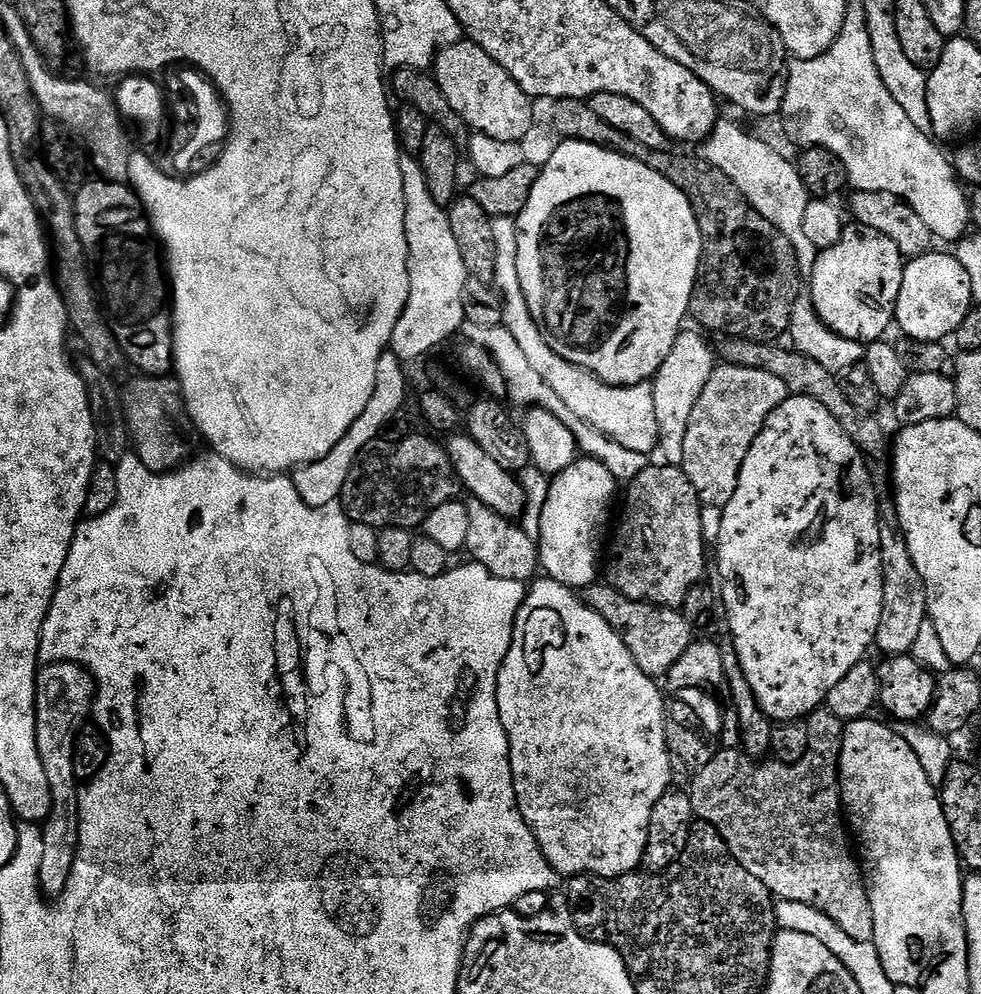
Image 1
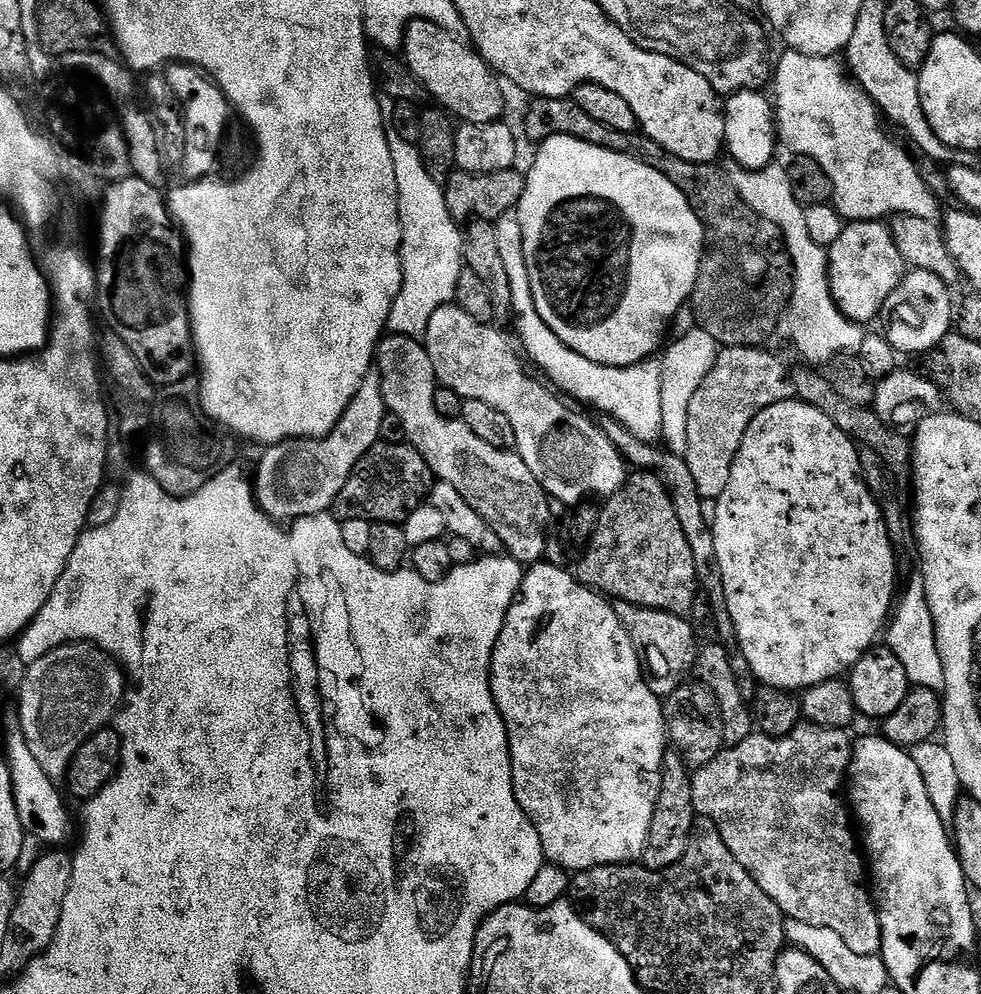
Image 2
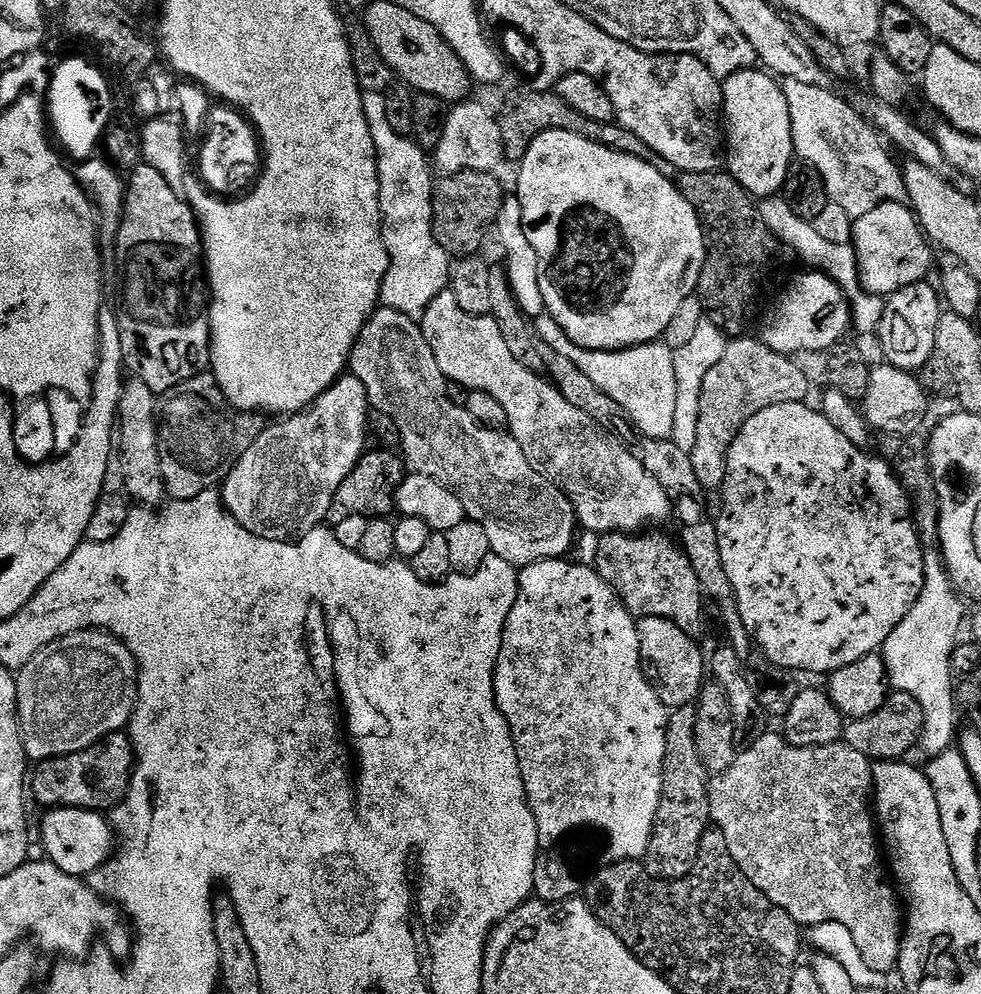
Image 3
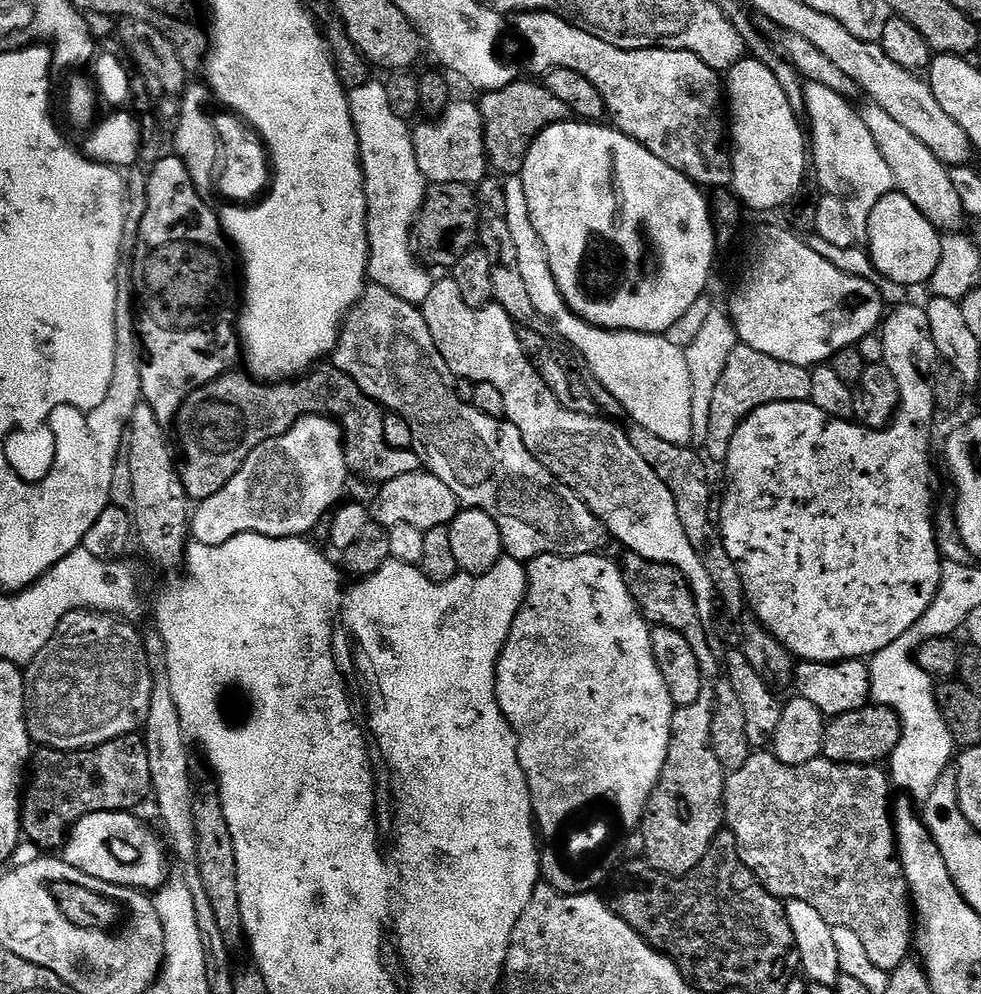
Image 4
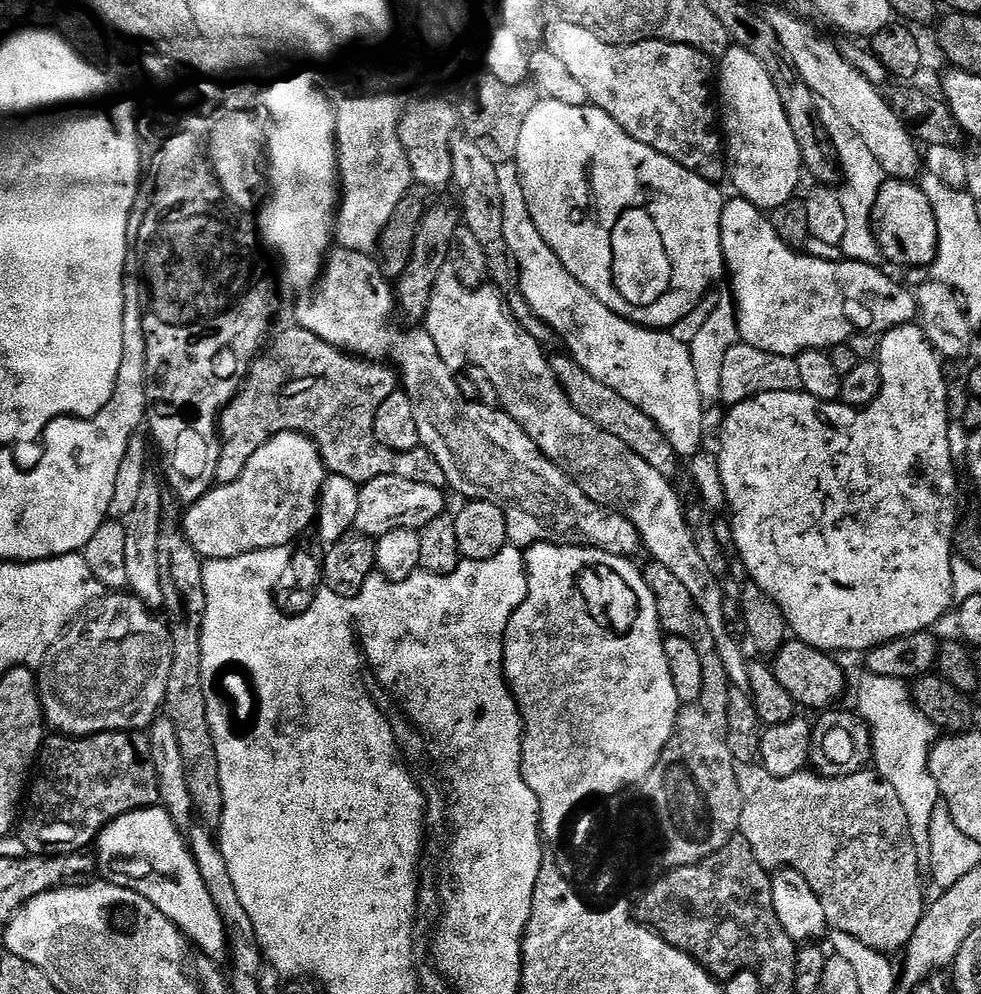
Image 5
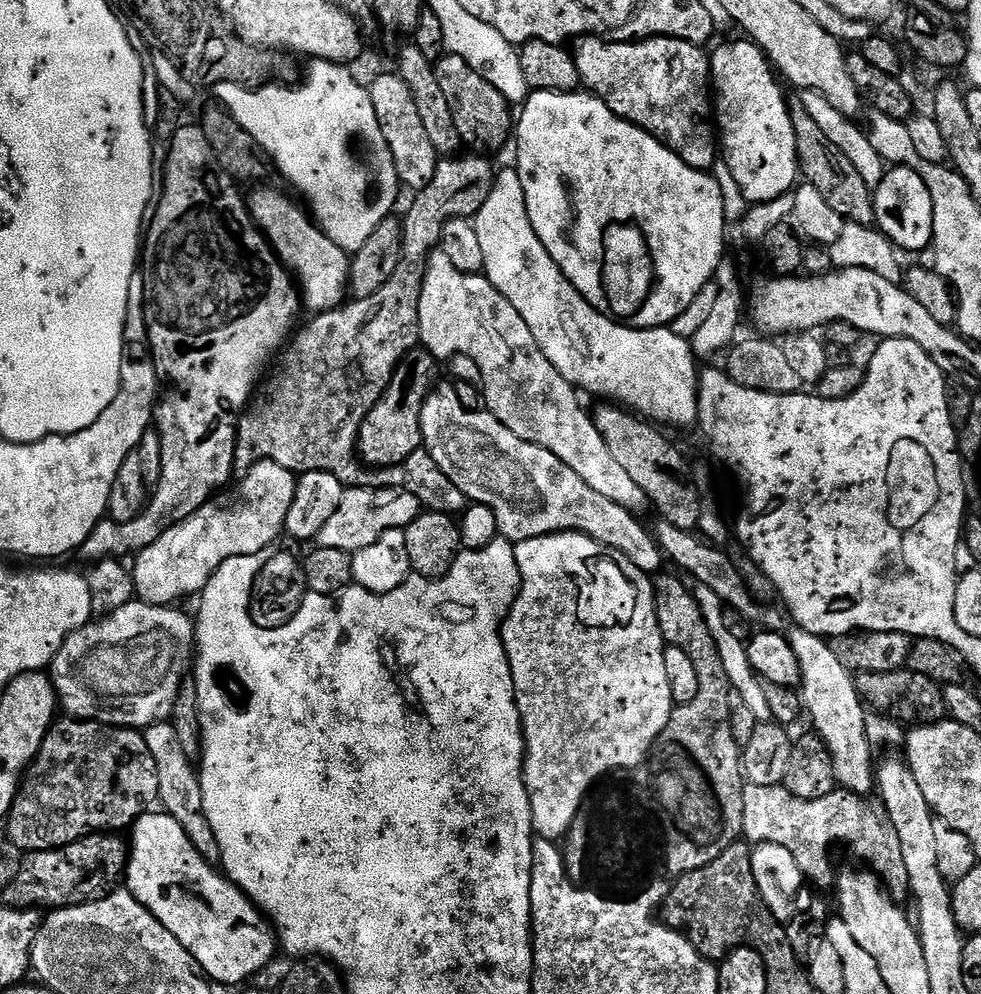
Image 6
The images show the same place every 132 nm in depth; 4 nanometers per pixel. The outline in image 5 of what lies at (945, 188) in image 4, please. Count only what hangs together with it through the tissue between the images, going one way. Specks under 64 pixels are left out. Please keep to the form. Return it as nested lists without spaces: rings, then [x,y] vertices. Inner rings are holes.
[[[784,8],[769,11],[767,17],[782,42],[784,52],[796,67],[802,83],[810,86],[817,100],[830,102],[837,114],[842,114],[842,119],[849,126],[854,126],[854,134],[858,134],[858,138],[866,142],[870,154],[878,158],[878,166],[882,166],[885,177],[915,181],[922,168],[922,152],[917,141],[913,140],[912,133],[905,128],[896,111],[892,109],[889,97],[883,96],[880,93],[883,91],[872,84],[870,78],[854,70],[843,51],[839,47],[835,48],[830,41],[823,40],[816,33],[814,25],[799,20],[794,13],[787,12]]]

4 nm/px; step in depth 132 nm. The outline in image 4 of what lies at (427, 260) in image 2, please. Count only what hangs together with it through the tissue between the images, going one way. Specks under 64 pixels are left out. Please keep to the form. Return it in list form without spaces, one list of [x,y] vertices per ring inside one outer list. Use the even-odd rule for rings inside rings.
[[[370,79],[366,86],[351,89],[348,105],[358,134],[368,199],[368,279],[390,290],[390,294],[398,294],[402,302],[422,306],[430,294],[434,276],[414,251],[414,225],[430,185],[422,170],[418,170],[418,158],[414,158],[412,128],[409,121],[394,114],[390,97],[379,79]]]

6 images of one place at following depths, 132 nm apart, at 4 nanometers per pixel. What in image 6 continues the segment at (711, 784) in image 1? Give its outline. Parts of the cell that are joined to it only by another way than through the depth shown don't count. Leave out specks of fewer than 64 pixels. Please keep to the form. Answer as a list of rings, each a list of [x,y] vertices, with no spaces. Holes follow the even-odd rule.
[[[745,783],[743,839],[752,846],[773,844],[790,850],[790,854],[794,854],[794,862],[798,862],[805,877],[817,889],[833,887],[834,871],[832,872],[832,856],[828,853],[828,848],[835,844],[845,844],[883,880],[884,887],[891,892],[893,900],[900,902],[910,892],[906,861],[902,858],[902,842],[898,840],[898,830],[894,830],[894,822],[888,817],[883,803],[876,798],[868,799],[872,798],[847,790],[837,790],[826,794],[826,798],[807,800],[798,798],[783,784],[758,786]]]

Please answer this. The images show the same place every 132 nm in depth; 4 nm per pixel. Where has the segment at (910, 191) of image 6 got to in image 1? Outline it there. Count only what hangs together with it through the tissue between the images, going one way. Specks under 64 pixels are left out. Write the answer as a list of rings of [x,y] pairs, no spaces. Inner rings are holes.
[[[849,223],[840,241],[823,249],[812,267],[810,295],[816,313],[842,338],[858,340],[865,346],[879,341],[883,337],[880,335],[891,326],[892,319],[897,319],[896,303],[898,290],[902,290],[905,263],[906,257],[886,234]]]

